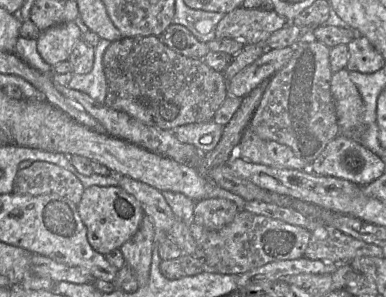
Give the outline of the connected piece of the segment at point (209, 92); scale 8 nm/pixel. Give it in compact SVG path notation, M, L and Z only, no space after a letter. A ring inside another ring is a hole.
M157 36L123 37L113 41L102 62L107 82L105 104L163 130L212 120L228 96L222 72L213 70L201 59L173 51Z

